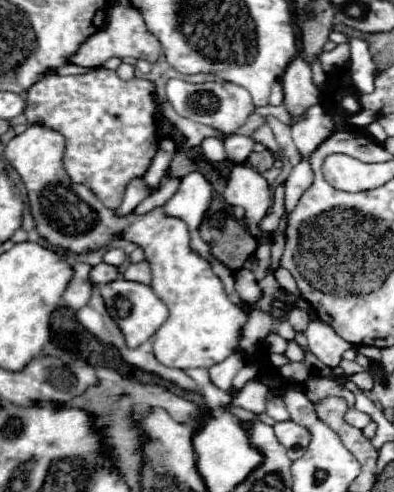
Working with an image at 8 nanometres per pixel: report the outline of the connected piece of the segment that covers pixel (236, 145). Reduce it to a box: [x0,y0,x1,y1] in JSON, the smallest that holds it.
[225,135,253,163]

